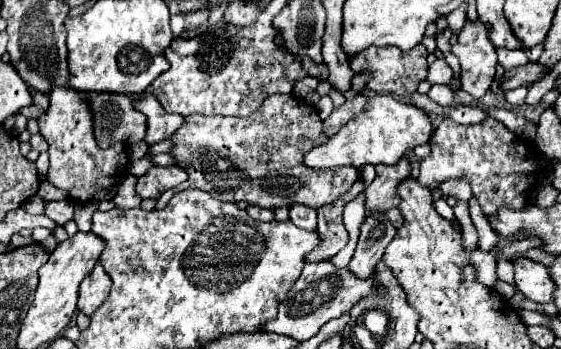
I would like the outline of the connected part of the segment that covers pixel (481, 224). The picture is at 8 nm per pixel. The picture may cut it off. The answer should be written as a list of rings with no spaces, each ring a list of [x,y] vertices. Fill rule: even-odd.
[[[470,198],[470,216],[472,216],[472,222],[478,230],[478,244],[480,244],[480,250],[484,252],[494,252],[494,248],[498,246],[498,234],[490,228],[486,216],[482,214],[480,206],[478,206],[478,200]]]

